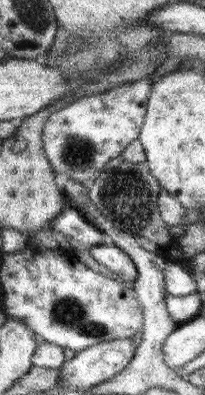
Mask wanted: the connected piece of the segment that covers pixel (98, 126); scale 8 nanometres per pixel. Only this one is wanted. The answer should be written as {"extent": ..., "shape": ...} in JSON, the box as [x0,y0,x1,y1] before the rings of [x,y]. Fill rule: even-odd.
{"extent":[42,58,183,185],"shape":[[[168,58],[150,77],[117,86],[106,92],[83,96],[53,112],[42,127],[42,146],[55,174],[65,174],[77,183],[89,185],[112,158],[138,139],[147,111],[153,78],[166,76],[180,67],[183,60]]]}

